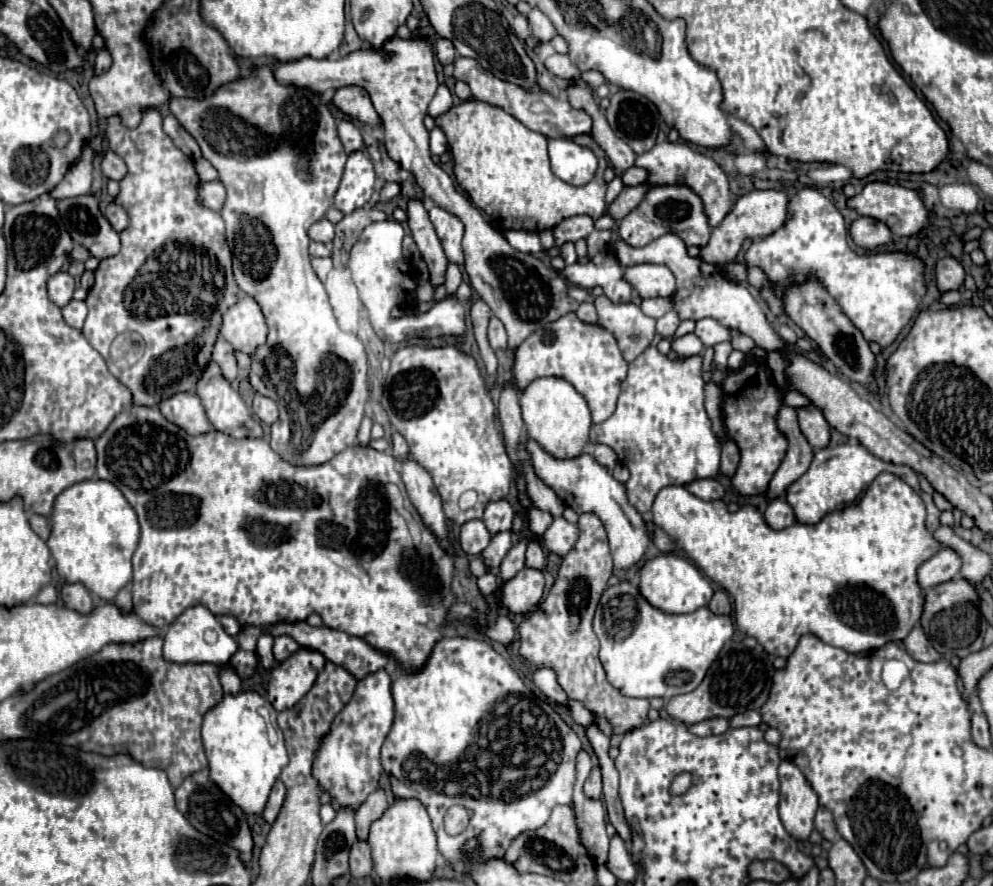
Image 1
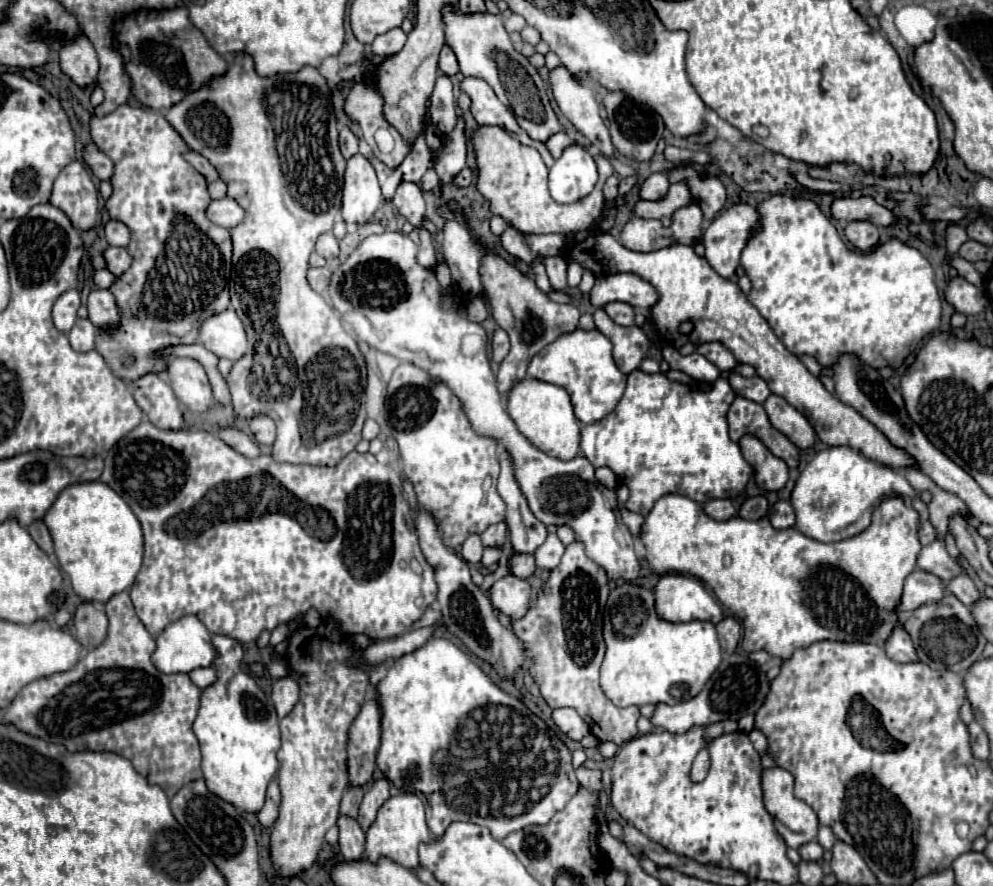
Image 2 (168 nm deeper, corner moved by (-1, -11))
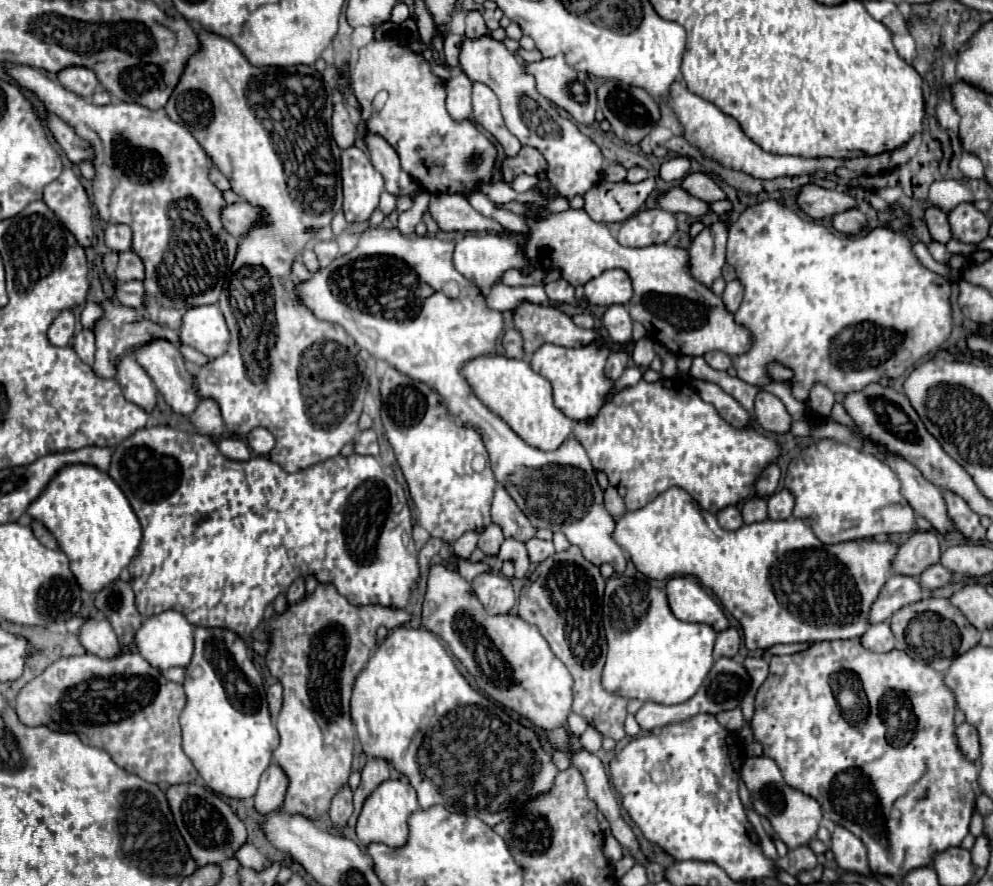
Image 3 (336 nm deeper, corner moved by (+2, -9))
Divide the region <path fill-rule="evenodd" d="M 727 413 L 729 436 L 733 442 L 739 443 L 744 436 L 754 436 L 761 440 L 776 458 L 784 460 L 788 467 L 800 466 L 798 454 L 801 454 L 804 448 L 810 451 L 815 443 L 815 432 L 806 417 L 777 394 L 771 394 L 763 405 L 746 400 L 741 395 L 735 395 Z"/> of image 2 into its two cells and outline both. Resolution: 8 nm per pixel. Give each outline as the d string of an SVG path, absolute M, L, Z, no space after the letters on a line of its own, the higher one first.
M771 394L763 403L768 421L778 432L782 432L800 451L812 449L815 443L815 432L806 417L790 406L784 398Z
M735 395L727 413L729 436L733 442L739 443L744 436L754 436L761 440L776 458L784 460L788 467L800 466L798 454L801 454L801 451L770 424L763 405Z

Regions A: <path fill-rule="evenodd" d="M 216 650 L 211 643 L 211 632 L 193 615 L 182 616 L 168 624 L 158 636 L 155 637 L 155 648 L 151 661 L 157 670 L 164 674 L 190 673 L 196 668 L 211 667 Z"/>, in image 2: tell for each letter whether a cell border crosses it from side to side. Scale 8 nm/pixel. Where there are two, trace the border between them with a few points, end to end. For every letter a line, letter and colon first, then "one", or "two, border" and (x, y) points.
A: one

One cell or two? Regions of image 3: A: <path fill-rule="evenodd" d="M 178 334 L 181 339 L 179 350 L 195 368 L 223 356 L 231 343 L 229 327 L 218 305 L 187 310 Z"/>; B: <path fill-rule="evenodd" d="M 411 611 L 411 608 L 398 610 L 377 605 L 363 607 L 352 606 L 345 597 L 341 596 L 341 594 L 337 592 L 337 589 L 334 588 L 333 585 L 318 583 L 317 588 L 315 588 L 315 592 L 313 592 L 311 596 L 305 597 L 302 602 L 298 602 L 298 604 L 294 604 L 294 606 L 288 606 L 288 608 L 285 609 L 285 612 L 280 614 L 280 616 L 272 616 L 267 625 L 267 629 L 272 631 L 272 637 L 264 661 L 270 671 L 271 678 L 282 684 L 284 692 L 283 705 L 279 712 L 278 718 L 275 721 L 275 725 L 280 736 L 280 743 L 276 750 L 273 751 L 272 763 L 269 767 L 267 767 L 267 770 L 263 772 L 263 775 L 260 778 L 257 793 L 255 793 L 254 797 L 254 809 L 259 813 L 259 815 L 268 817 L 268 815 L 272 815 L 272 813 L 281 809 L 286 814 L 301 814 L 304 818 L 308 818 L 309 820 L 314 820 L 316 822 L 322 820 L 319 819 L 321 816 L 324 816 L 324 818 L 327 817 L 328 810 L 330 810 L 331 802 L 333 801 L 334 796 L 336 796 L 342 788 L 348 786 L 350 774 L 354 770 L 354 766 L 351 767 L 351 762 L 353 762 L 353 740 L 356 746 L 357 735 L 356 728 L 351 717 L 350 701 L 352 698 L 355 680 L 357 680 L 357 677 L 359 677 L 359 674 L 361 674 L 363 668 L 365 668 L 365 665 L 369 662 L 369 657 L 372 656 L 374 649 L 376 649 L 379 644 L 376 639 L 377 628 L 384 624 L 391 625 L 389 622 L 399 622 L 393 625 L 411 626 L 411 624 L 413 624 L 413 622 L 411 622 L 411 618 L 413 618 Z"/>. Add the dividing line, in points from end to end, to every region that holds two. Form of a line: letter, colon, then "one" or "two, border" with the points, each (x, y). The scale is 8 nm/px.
A: two, border (181, 343), (194, 347), (211, 359)
B: two, border (273, 761), (283, 772), (287, 781), (280, 808)

